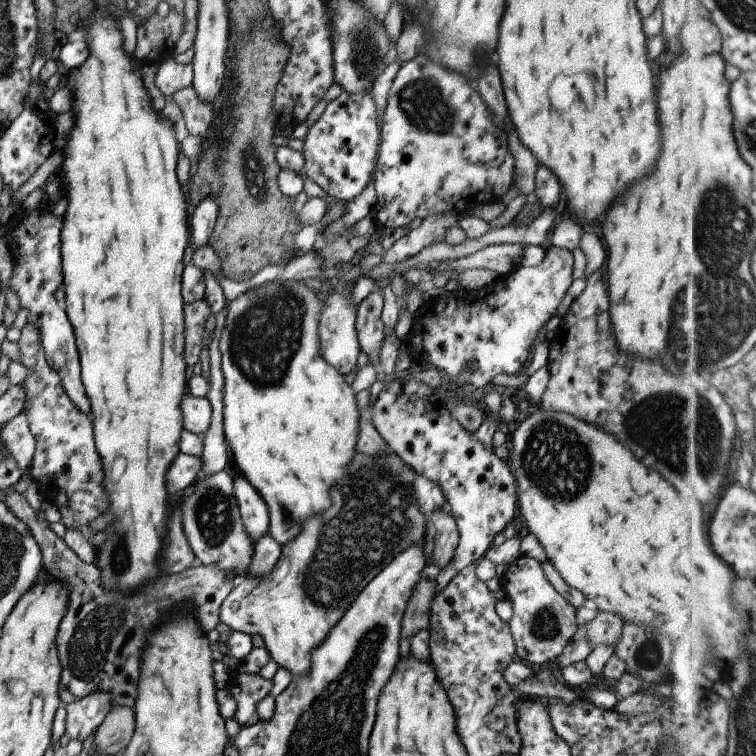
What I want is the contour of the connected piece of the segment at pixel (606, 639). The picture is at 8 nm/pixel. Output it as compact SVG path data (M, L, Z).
M598 611L596 617L587 624L587 635L591 648L600 645L618 644L622 638L624 620L619 614Z

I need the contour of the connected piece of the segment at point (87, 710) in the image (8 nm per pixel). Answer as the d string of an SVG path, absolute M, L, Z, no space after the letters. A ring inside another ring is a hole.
M108 690L92 691L85 697L66 704L65 732L69 738L80 738L83 742L102 724L104 717L113 707Z

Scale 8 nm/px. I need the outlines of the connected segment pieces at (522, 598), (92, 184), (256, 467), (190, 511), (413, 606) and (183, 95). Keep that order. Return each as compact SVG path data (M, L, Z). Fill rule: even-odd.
M522 554L506 566L509 570L501 579L502 589L513 606L509 627L515 642L515 654L524 662L539 665L556 660L578 628L577 608L554 589L540 564L533 557Z
M104 7L101 11L96 11L91 17L88 17L83 23L79 24L80 36L84 37L88 43L89 55L84 64L74 70L70 78L70 88L76 100L72 102L72 114L74 114L74 128L70 130L70 138L67 138L63 150L64 160L61 166L61 172L56 178L62 186L63 196L67 198L66 212L63 214L63 225L61 228L61 253L62 253L62 272L65 290L63 305L67 312L68 320L73 326L74 336L78 342L78 352L80 352L80 364L82 364L81 379L86 386L86 394L92 404L92 416L94 416L94 436L96 436L96 446L98 454L104 464L104 484L110 496L110 512L116 514L116 522L108 528L108 537L96 548L96 565L101 570L101 579L105 589L120 590L138 590L142 588L148 580L152 580L158 574L158 552L162 548L162 540L166 536L166 484L164 476L168 466L178 454L178 440L182 432L182 412L180 412L180 400L186 392L186 362L184 362L184 302L180 294L180 278L182 278L182 258L184 250L189 242L188 236L188 204L186 203L186 190L182 192L177 177L177 160L181 151L181 146L176 139L176 127L168 119L161 117L160 111L152 108L152 100L148 95L148 90L144 87L140 73L140 64L135 63L134 54L124 50L122 45L122 31L120 30L119 19L111 15Z
M274 279L269 283L257 286L251 293L242 293L234 300L227 302L226 322L221 330L219 349L222 355L222 374L224 377L224 406L223 406L223 429L225 439L230 450L232 459L238 466L240 474L244 475L254 488L264 498L269 508L269 533L272 538L279 542L280 546L295 539L300 534L306 518L324 512L330 506L328 488L339 481L346 474L346 466L351 463L356 453L356 443L359 431L359 420L362 414L356 405L356 394L352 386L346 383L341 372L333 367L321 353L321 340L319 339L319 322L323 310L323 300L319 297L316 289L297 280Z
M220 471L208 475L196 484L194 492L184 502L184 532L198 564L216 565L221 571L233 571L238 580L245 578L255 555L255 544L246 532L241 512L234 496L233 478L228 472Z
M424 576L414 585L401 620L401 637L414 636L418 631L429 628L431 602L437 592L435 584L434 579Z
M193 86L176 91L170 98L180 107L186 128L190 135L209 140L209 130L215 122L214 111L209 102L201 101Z

